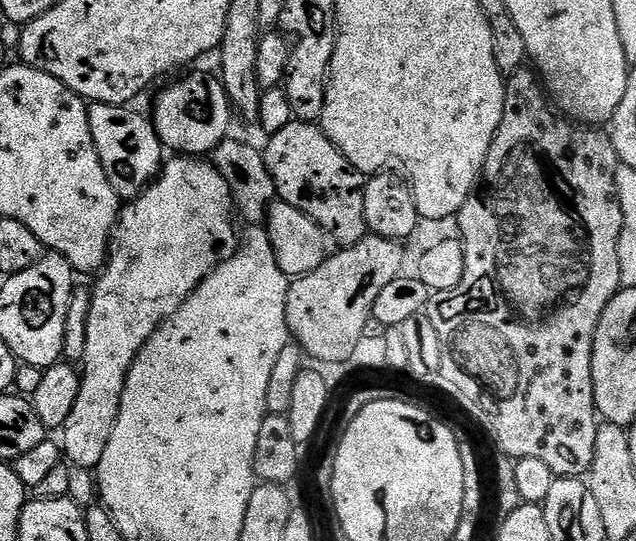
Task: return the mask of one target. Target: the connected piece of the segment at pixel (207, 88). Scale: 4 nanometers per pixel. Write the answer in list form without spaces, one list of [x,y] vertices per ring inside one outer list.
[[[192,73],[173,85],[168,85],[156,97],[156,106],[150,112],[150,120],[160,136],[165,150],[185,157],[203,158],[219,147],[229,136],[234,110],[226,95],[224,82],[219,76],[208,73]]]

